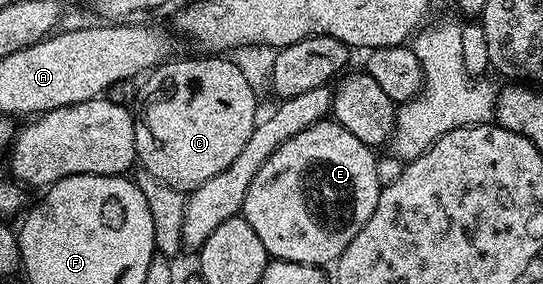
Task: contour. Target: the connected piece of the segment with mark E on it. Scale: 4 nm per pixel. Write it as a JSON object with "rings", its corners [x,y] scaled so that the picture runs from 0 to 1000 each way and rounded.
{"rings":[[[599,415],[519,500],[519,514],[512,514],[512,528],[490,556],[488,577],[460,641],[446,757],[460,796],[468,796],[468,824],[475,824],[501,915],[584,937],[617,933],[630,880],[645,866],[652,824],[659,824],[659,810],[674,796],[681,754],[689,754],[689,725],[696,725],[703,651],[692,581],[696,549],[685,535],[691,532],[680,511],[659,500],[645,458],[610,415]]]}

